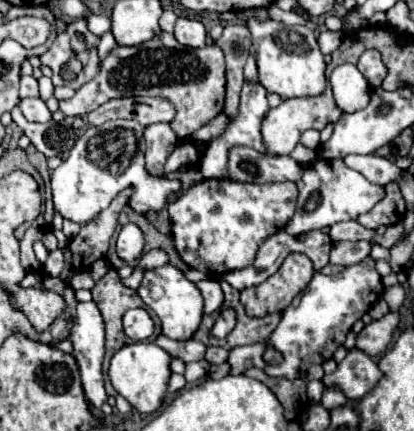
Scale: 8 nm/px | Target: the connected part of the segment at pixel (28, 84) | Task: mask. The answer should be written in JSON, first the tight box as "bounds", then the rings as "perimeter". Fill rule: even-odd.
{"bounds":[19,76,39,98],"perimeter":[[[21,76],[21,88],[19,88],[19,96],[21,96],[21,98],[37,98],[37,96],[39,96],[37,80],[35,80],[33,76]]]}

